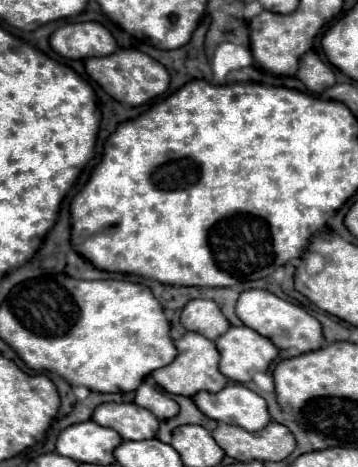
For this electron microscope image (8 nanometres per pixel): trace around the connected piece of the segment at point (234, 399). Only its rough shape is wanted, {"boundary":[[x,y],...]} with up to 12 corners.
{"boundary":[[245,385],[193,397],[221,423],[261,431],[271,421],[265,399]]}

